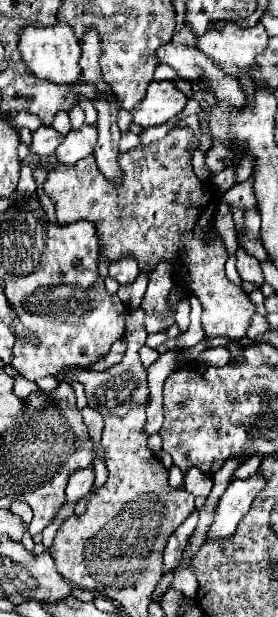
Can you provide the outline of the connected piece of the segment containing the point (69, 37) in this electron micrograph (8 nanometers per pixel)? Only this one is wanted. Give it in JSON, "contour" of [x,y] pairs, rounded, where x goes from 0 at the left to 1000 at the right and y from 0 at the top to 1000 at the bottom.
{"contour":[[[198,36],[183,42],[133,42],[133,39],[90,39],[68,55],[68,84],[104,107],[104,113],[140,130],[176,130],[198,136],[263,136],[284,130],[284,65],[270,62],[270,52],[234,36]]]}

